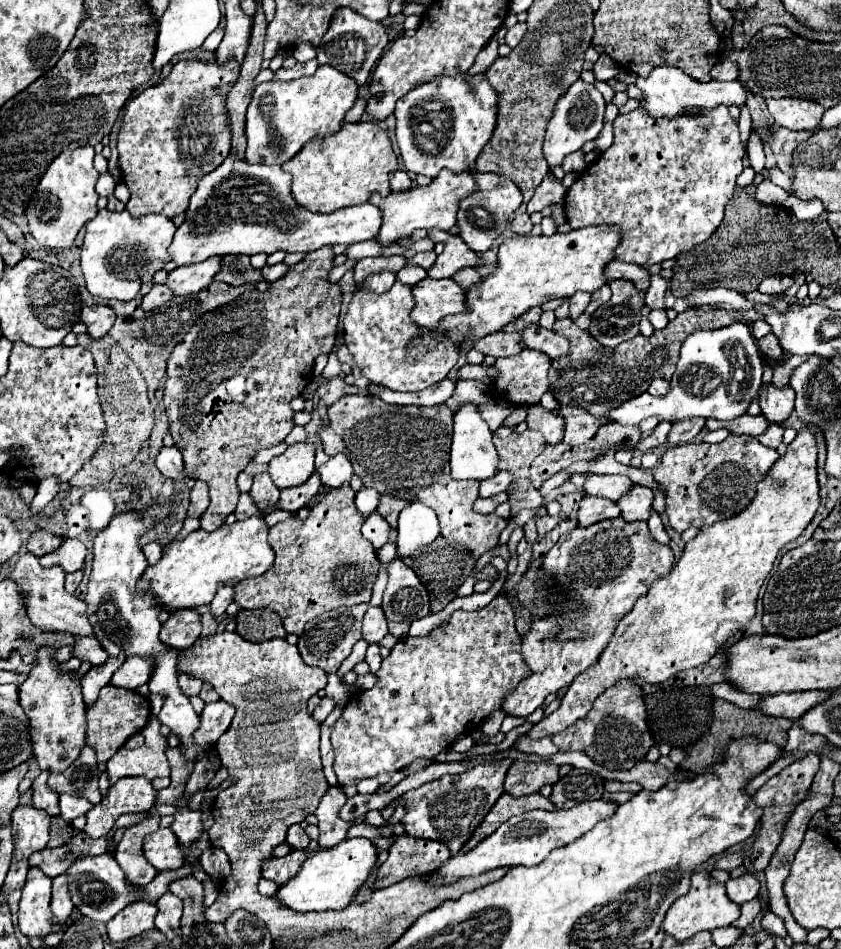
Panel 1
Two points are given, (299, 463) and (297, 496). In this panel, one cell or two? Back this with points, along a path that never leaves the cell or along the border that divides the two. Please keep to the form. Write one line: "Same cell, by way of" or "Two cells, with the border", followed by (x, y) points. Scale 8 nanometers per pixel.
Two cells, with the border (281, 490), (289, 489), (290, 487), (297, 487), (298, 485), (305, 483), (316, 472)

